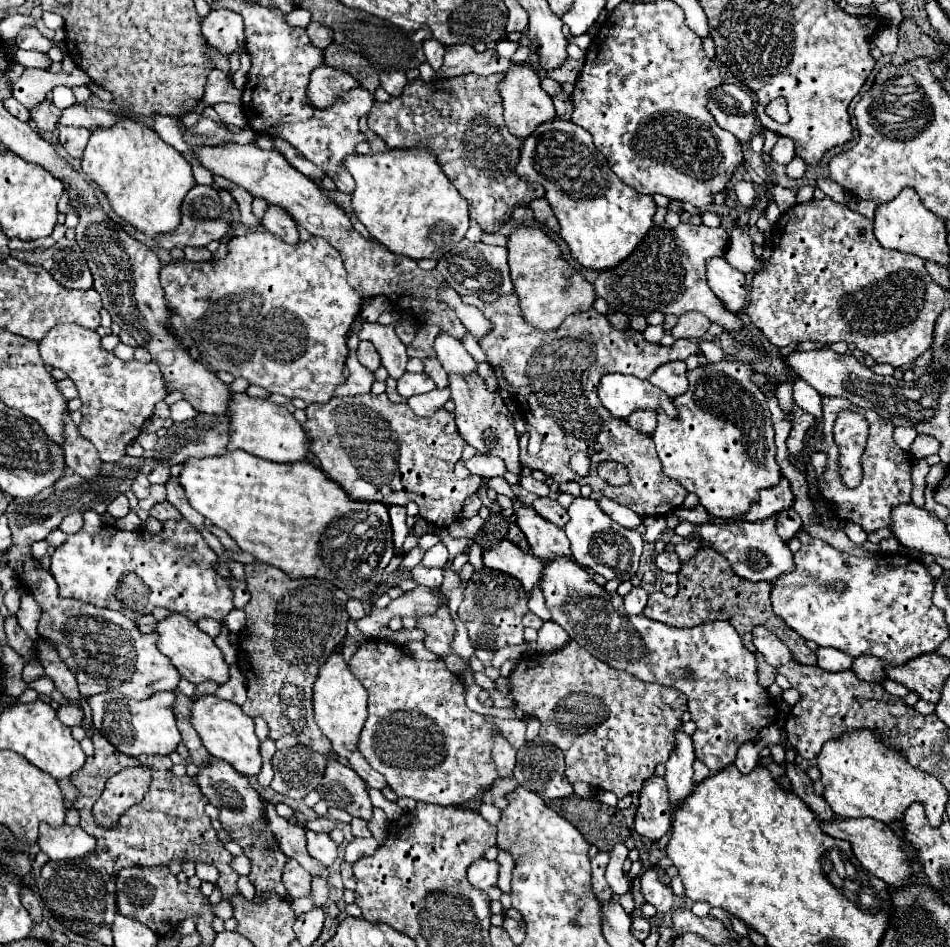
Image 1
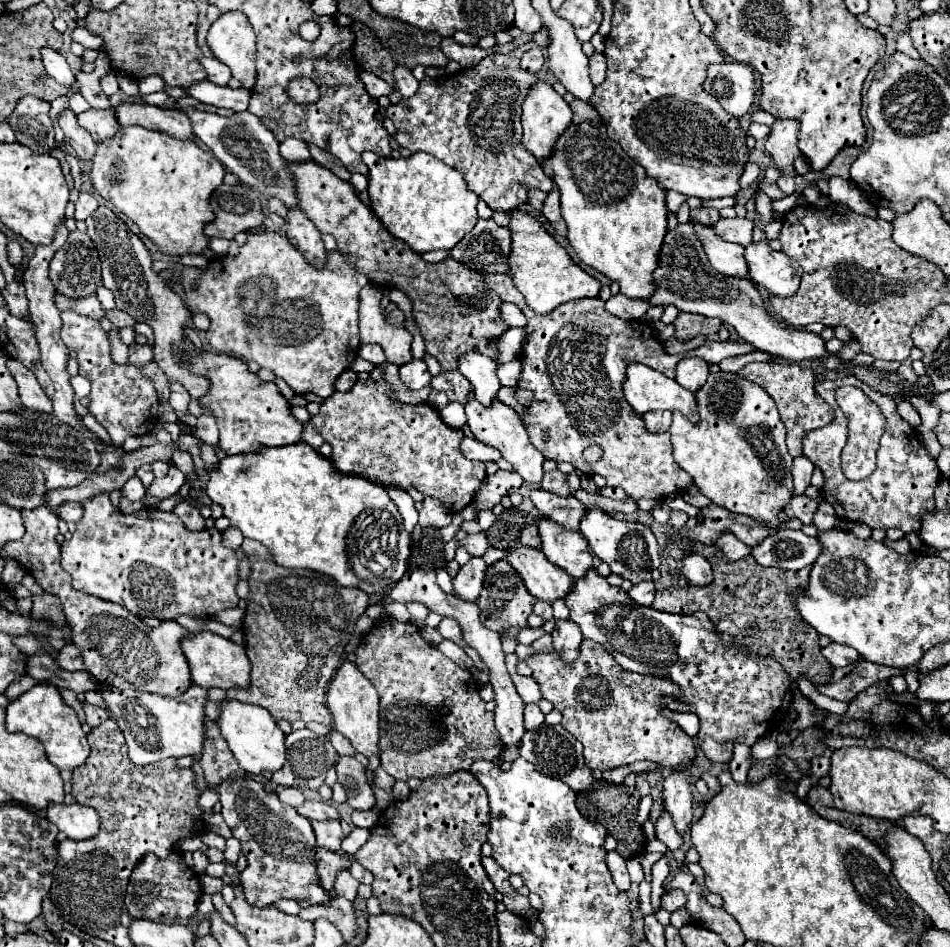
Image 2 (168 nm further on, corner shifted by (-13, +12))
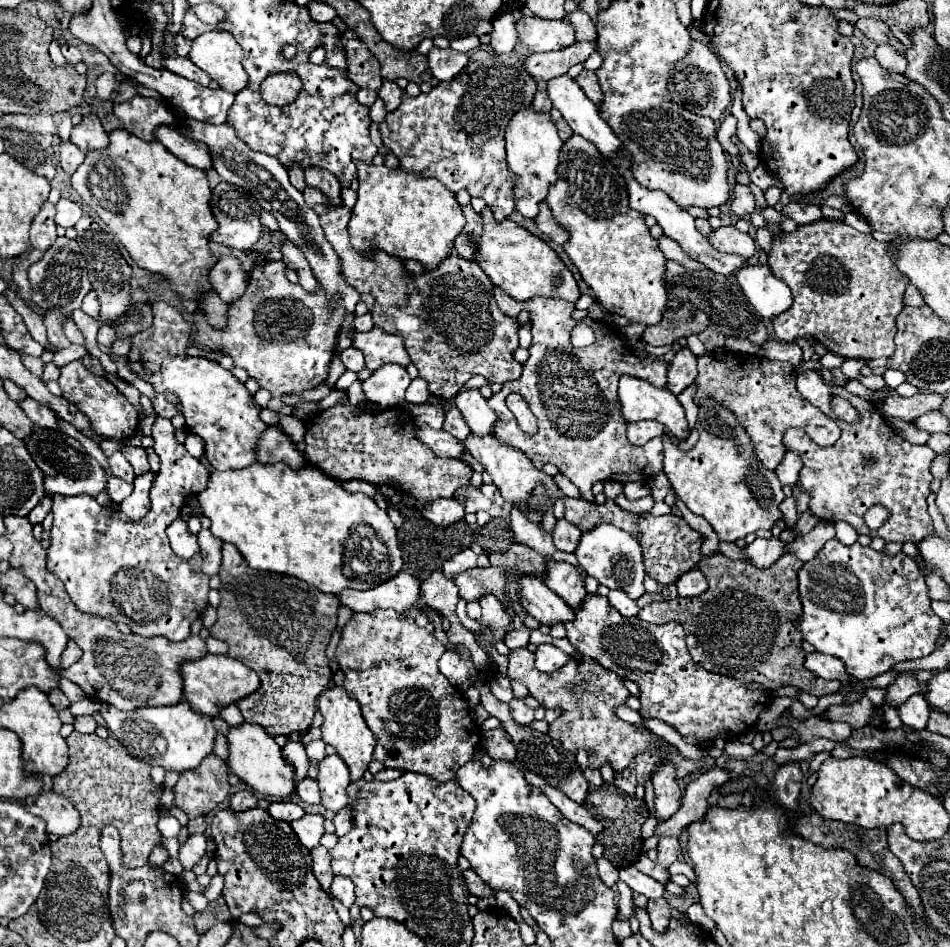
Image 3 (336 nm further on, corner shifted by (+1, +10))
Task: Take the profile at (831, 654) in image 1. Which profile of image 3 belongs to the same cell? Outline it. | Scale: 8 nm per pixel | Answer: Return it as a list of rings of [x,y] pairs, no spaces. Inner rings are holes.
[[[812,652],[812,654],[806,656],[804,666],[810,672],[824,678],[824,680],[840,680],[842,684],[848,684],[848,680],[850,680],[850,676],[848,676],[848,672],[844,668],[844,662],[840,658],[836,658],[836,656]]]

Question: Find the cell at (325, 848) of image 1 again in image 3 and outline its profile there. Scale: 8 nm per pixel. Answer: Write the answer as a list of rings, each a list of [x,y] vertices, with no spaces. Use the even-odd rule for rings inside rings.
[[[304,814],[302,818],[292,820],[290,826],[292,826],[292,830],[296,832],[298,840],[300,840],[306,848],[314,848],[314,846],[318,846],[320,838],[322,838],[322,834],[324,834],[322,822],[324,822],[324,816],[320,816],[320,814]]]

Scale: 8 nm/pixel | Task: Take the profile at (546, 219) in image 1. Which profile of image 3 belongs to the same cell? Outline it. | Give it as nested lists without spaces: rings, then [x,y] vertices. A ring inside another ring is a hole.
[[[540,204],[540,214],[534,218],[534,222],[538,224],[538,228],[556,244],[566,244],[568,242],[568,232],[554,220],[552,210],[548,208],[548,204]]]

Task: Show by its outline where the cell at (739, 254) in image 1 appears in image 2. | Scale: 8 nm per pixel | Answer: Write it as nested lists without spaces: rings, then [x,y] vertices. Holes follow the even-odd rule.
[[[768,242],[748,244],[744,258],[750,268],[750,278],[756,284],[762,284],[768,292],[790,296],[794,290],[798,290],[802,268],[796,260],[788,258],[780,250],[770,248]]]

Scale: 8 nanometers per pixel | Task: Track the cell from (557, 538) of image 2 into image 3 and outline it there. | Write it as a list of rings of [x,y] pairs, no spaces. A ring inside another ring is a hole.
[[[548,560],[544,584],[548,588],[552,588],[572,610],[580,610],[582,600],[588,594],[578,568],[568,562],[550,562]]]

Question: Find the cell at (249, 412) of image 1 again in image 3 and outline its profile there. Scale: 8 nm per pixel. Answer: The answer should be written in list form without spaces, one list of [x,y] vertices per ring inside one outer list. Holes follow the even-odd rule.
[[[154,302],[152,312],[154,324],[148,330],[130,336],[128,366],[154,388],[154,412],[162,418],[176,416],[178,410],[164,400],[166,390],[174,392],[180,398],[186,428],[206,442],[206,458],[216,470],[236,470],[254,464],[256,436],[266,428],[266,424],[258,418],[260,408],[254,404],[246,386],[240,384],[232,372],[222,368],[216,360],[186,354],[192,324],[182,312],[166,302]]]

